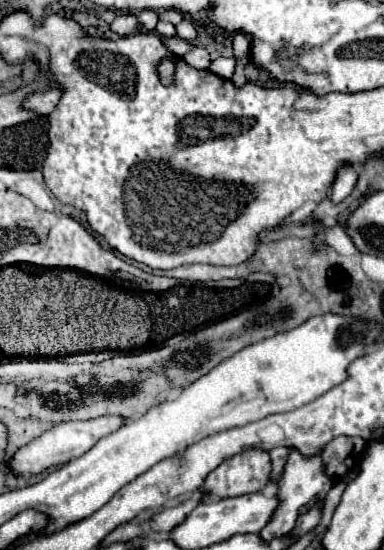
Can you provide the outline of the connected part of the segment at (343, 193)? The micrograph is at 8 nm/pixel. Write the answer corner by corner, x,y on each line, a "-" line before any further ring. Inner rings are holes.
350,165
340,167
340,171
338,171
338,175
336,175
336,181
334,181
334,185
332,185
332,191
330,191
332,203
336,203
336,205
342,203
342,201
352,193
356,179
358,179
358,175
356,175
354,167
350,167

